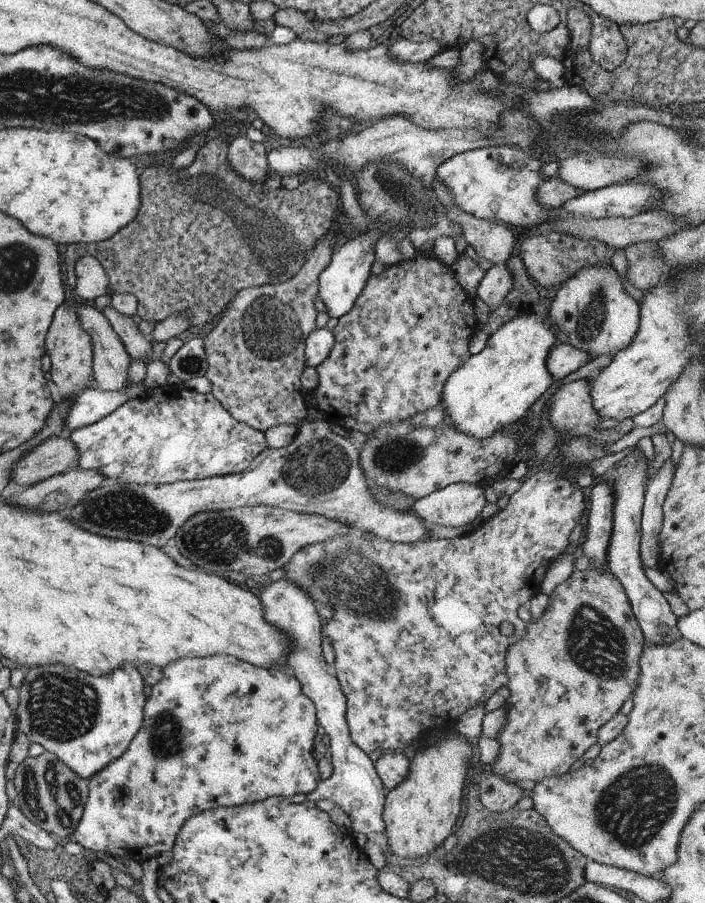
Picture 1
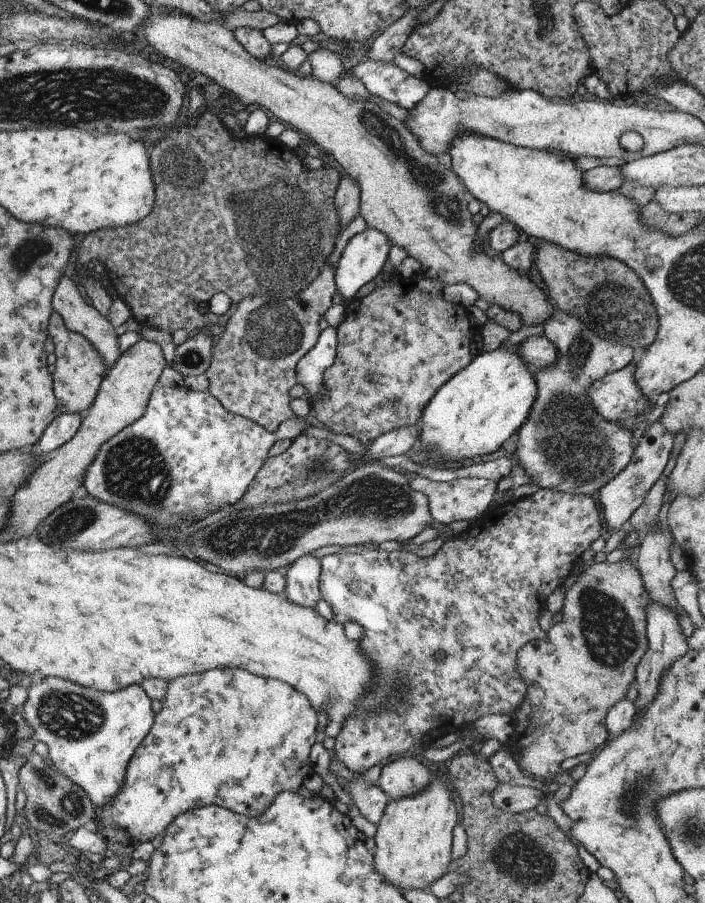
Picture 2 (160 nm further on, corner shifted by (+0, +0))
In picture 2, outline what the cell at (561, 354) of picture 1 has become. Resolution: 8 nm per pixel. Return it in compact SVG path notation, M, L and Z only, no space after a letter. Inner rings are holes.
M529 336L517 345L517 356L523 360L531 372L537 372L545 366L553 366L557 360L555 346L541 336Z

